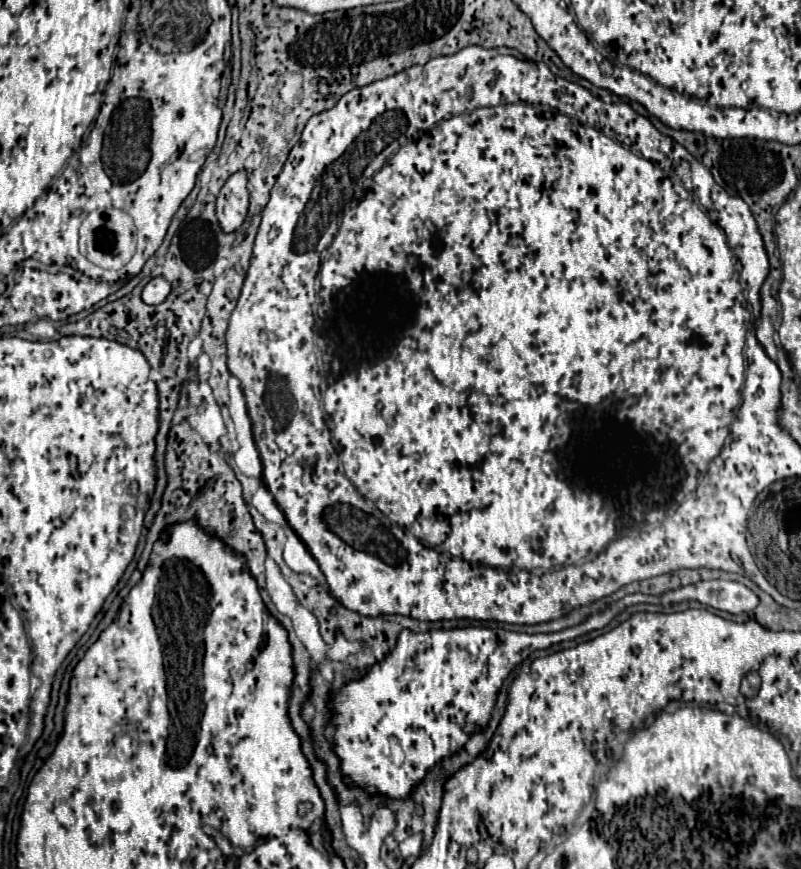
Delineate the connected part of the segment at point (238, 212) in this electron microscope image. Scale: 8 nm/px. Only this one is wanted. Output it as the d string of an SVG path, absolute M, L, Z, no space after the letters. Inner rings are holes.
M238 171L234 173L222 187L218 201L216 201L216 215L220 221L220 227L230 233L236 231L246 213L248 213L248 175L246 171Z

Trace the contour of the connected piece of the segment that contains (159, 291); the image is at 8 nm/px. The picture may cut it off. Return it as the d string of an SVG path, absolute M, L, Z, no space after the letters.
M154 277L142 291L142 301L148 305L160 305L170 295L170 283L164 277Z

